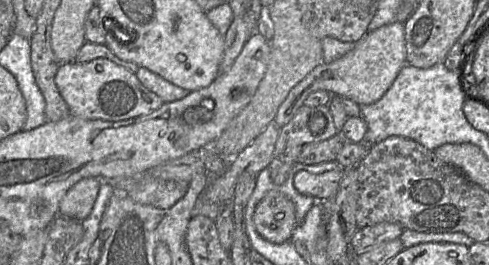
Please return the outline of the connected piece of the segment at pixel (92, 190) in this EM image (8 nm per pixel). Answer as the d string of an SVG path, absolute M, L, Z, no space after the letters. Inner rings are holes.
M96 177L83 178L75 183L59 203L59 215L83 220L91 212L100 186Z

